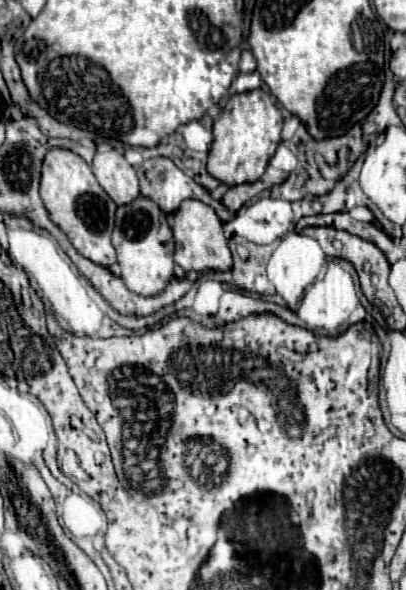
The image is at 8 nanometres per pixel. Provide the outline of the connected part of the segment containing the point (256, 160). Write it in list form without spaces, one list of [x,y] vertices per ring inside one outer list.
[[[256,89],[256,91],[232,95],[220,119],[214,121],[214,129],[212,129],[214,141],[206,165],[208,173],[228,187],[242,185],[242,183],[256,183],[262,177],[278,143],[282,141],[280,131],[282,131],[282,113],[268,91]]]

